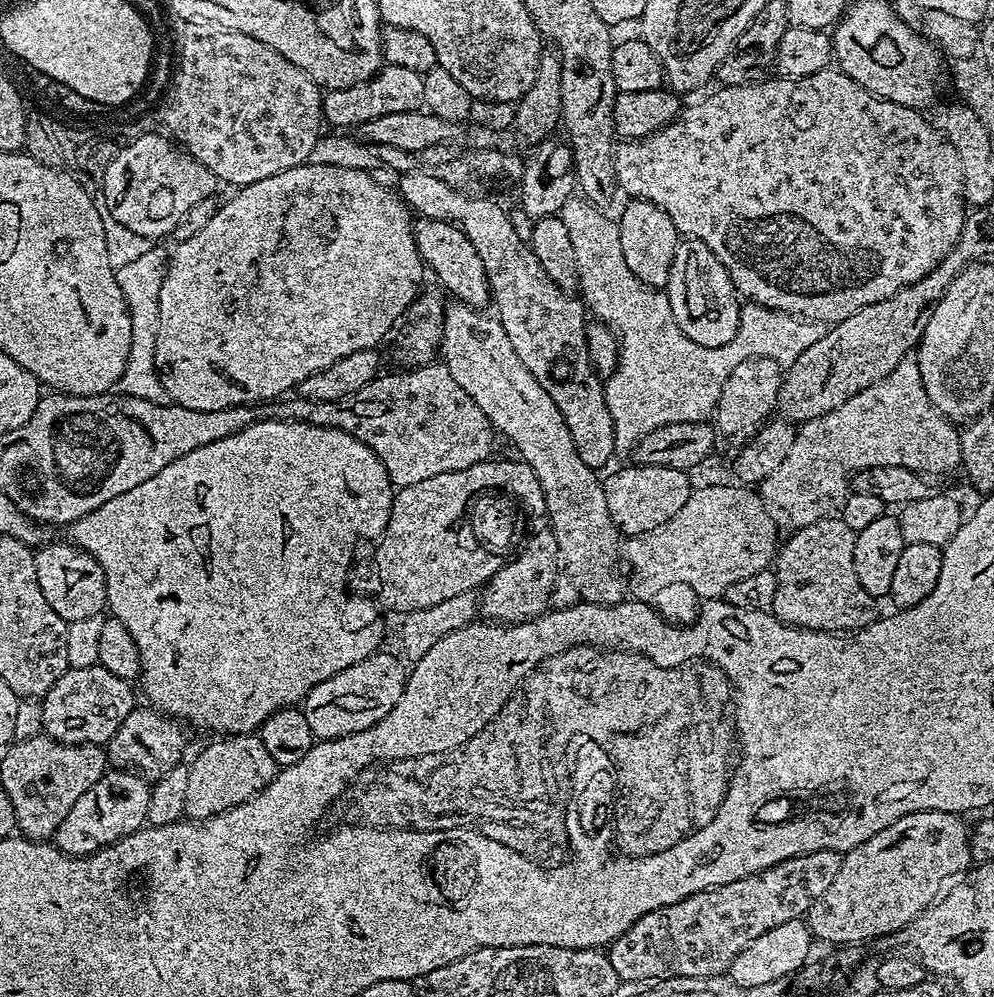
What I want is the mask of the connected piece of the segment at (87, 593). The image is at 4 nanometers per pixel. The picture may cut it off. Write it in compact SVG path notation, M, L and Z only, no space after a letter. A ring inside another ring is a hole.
M71 542L63 543L45 543L35 553L38 584L41 586L42 595L49 602L51 609L66 621L88 620L96 615L99 617L99 612L105 611L108 602L102 566L98 566L96 559L86 550L77 548Z

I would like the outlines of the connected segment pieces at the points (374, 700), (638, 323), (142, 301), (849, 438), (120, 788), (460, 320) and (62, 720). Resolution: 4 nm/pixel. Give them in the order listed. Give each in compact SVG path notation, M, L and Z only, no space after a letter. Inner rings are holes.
M377 650L370 658L334 674L334 678L318 682L318 686L314 686L314 690L304 697L302 711L317 740L333 740L366 730L382 722L382 718L398 706L398 698L402 698L406 690L409 669L399 655L391 656L384 651Z
M576 194L562 206L559 217L566 222L566 230L570 230L574 258L578 258L579 295L587 311L599 323L611 328L619 340L617 366L604 386L606 406L616 427L617 449L635 449L655 428L667 424L707 421L715 413L722 386L726 386L726 378L730 378L730 370L738 362L757 356L790 366L806 346L822 335L819 323L748 302L740 309L738 334L726 346L698 346L674 322L667 291L646 286L626 266L620 226L613 217L611 220L604 210Z
M153 246L141 254L138 259L127 266L116 269L116 281L126 298L126 306L130 310L132 323L132 342L130 354L120 375L119 391L125 396L146 398L146 402L155 404L169 403L166 386L162 386L160 372L156 368L156 347L158 346L158 294L162 290L162 282L166 278L166 270L170 259L169 249Z
M916 358L898 362L898 366L894 366L886 378L866 386L866 390L842 402L842 406L830 410L830 414L822 414L799 425L790 446L790 454L786 454L786 459L778 465L774 474L770 474L770 478L759 484L758 491L772 521L781 529L795 530L831 517L848 499L850 481L857 472L886 466L906 466L906 470L914 470L932 478L937 478L943 472L957 471L961 467L960 432L957 425L938 411L927 396Z
M109 770L104 773L78 802L70 809L70 814L62 818L54 843L67 856L89 856L99 848L110 846L124 836L134 834L145 827L150 806L152 789L145 777L131 770Z
M452 302L445 307L444 339L439 351L442 362L454 374L454 382L478 402L482 414L491 422L493 429L501 437L512 440L517 448L519 459L534 470L538 482L544 491L544 507L546 520L549 520L550 530L558 542L558 550L562 561L563 571L568 571L567 579L576 587L579 599L590 604L619 604L626 596L626 580L620 577L616 569L616 559L622 556L622 536L617 532L610 518L610 509L606 506L606 494L597 469L586 466L582 458L578 458L578 450L574 446L574 438L570 438L570 430L566 426L564 416L554 406L554 398L538 386L538 378L526 370L522 358L518 358L514 346L510 346L510 338L506 338L506 330L500 325L495 315L469 304Z
M89 662L85 668L70 667L40 700L43 735L63 744L107 745L118 726L126 722L126 714L137 707L138 696L136 700L132 687L129 681L117 678L95 662Z

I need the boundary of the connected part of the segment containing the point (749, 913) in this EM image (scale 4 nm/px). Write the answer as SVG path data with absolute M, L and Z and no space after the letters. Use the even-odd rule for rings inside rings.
M814 850L786 858L761 872L690 894L670 906L642 914L630 930L607 945L610 966L621 981L634 978L723 976L754 938L782 922L807 917L810 906L826 894L844 861L843 852Z

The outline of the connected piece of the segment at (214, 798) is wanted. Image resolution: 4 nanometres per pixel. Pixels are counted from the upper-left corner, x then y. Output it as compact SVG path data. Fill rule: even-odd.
M245 734L242 736L221 735L216 738L213 744L208 744L188 764L188 780L186 789L186 810L185 817L193 822L203 822L223 812L229 812L234 806L244 802L250 802L259 792L264 792L266 786L276 777L278 766L266 746L262 746L259 735Z

